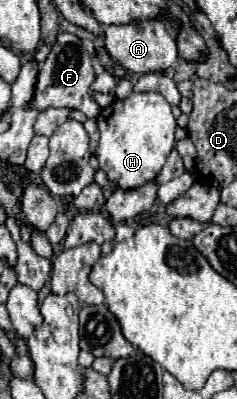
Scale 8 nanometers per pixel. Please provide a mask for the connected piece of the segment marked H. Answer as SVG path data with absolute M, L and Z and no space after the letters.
M146 91L118 99L100 111L96 123L100 129L96 159L108 179L114 181L120 189L136 189L148 181L154 181L158 171L164 167L168 153L174 149L176 119L168 101L160 93Z

